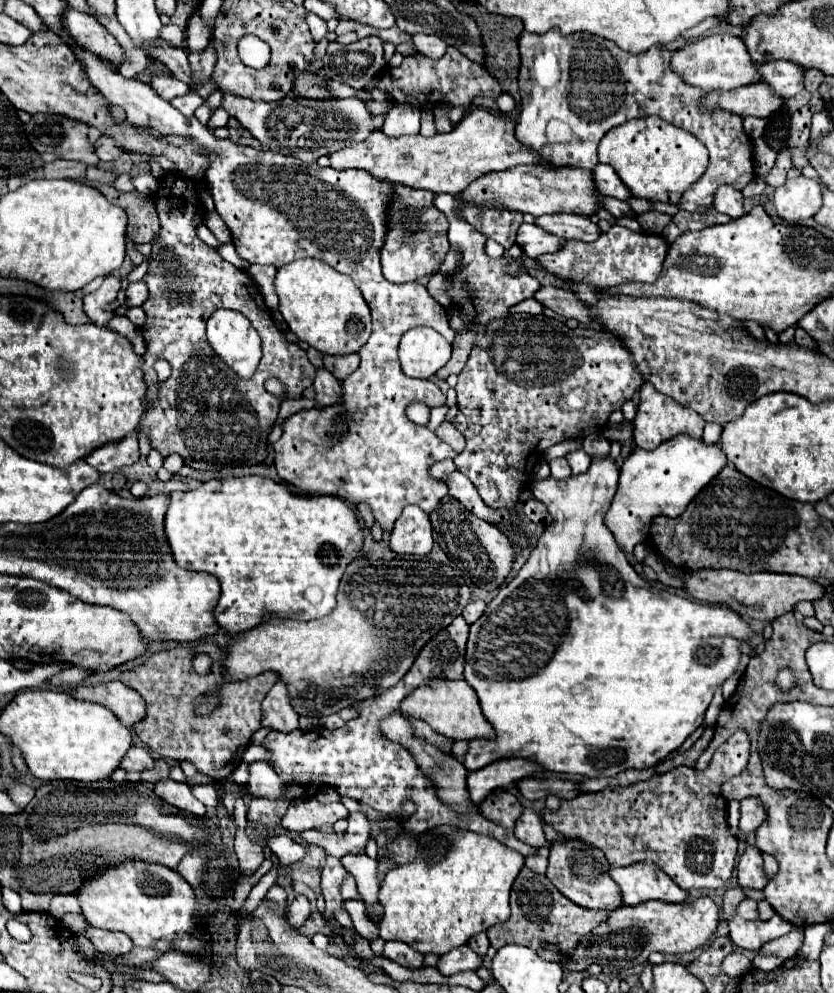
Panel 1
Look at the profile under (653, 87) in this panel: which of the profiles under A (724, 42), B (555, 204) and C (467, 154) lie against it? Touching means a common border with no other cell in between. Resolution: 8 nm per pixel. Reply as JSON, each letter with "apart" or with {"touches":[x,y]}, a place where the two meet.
{"A":{"touches":[681,77]},"B":{"touches":[566,166]},"C":{"touches":[521,142]}}

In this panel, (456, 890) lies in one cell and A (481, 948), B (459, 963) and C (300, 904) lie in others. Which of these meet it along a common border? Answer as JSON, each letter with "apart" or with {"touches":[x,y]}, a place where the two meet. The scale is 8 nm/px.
{"A":{"touches":[475,935]},"B":{"touches":[453,949]},"C":"apart"}

